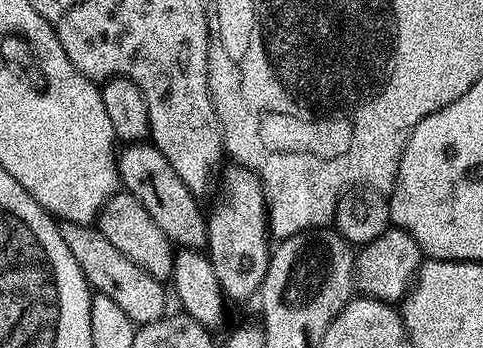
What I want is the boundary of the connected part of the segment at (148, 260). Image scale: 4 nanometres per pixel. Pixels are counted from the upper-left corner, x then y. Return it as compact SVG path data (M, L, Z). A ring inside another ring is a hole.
M125 190L115 192L99 210L96 227L100 230L100 234L104 234L104 238L108 238L108 242L112 242L112 246L116 246L116 250L120 250L120 254L124 254L124 258L132 258L132 262L136 262L140 270L148 270L148 274L152 274L152 278L157 280L163 282L170 280L175 245L171 244L168 234L164 234L164 230L156 226L152 214L148 214L148 210L140 206L136 197Z

